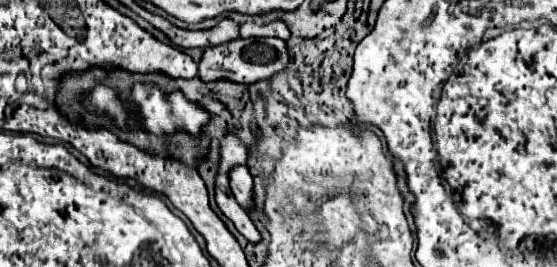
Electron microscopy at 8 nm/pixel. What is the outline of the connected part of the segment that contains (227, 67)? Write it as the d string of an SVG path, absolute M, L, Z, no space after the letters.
M251 37L251 39L233 39L221 45L213 45L203 49L201 61L199 61L199 77L209 83L209 81L235 81L235 83L257 83L259 79L269 79L275 73L283 71L287 67L287 47L285 41L277 37Z

